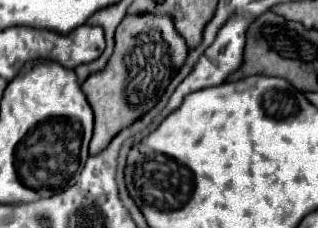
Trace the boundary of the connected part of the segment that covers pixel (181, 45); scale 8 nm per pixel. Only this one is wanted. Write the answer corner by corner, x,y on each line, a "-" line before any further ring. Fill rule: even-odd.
125,17
115,33
115,51
107,67
95,75
89,75
81,85
93,115
95,129
89,143
89,155
97,155
111,139
125,127
133,125
145,113
149,113
165,93
171,79
179,73
187,59
185,41
173,29
169,17

